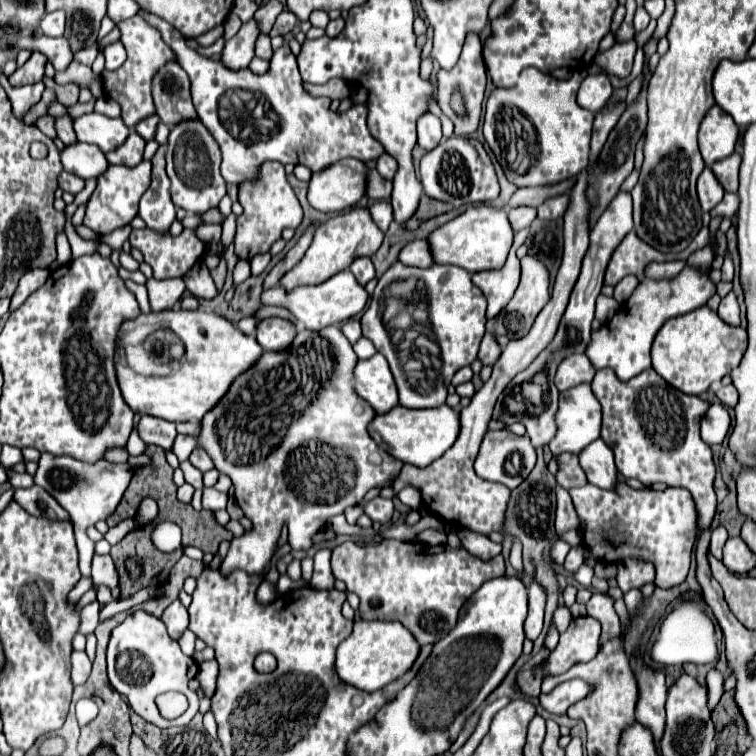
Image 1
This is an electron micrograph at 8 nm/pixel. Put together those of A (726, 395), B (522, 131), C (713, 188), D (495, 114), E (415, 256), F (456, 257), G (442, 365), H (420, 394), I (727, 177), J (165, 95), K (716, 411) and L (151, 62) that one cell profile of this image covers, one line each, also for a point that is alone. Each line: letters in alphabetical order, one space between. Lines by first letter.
A
B D
C
E
F
G H
I
J
K
L

